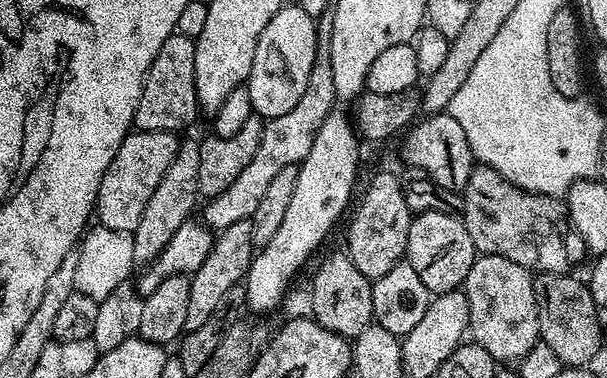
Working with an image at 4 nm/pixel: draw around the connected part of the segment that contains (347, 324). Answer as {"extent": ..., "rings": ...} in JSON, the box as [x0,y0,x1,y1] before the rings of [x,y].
{"extent":[311,251,374,339],"rings":[[[340,251],[336,253],[324,266],[320,269],[320,274],[312,281],[312,310],[311,316],[322,327],[326,327],[326,331],[334,331],[339,337],[347,337],[355,339],[359,333],[366,331],[368,325],[373,324],[374,318],[374,299],[372,298],[372,281],[366,275],[362,275],[362,271],[358,271],[358,267],[354,267],[354,263],[348,257],[347,252]]]}

